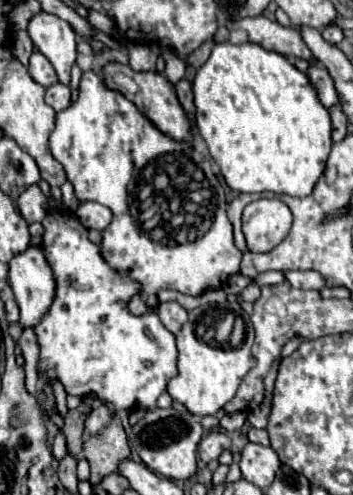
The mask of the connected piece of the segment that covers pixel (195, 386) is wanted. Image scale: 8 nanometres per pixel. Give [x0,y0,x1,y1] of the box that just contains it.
[166,319,256,415]

